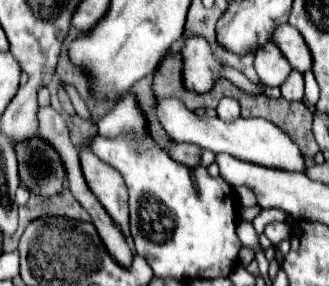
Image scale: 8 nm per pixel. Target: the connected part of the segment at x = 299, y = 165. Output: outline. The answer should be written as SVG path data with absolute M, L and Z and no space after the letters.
M158 99L158 117L168 131L168 135L176 143L196 143L200 147L210 149L212 153L228 153L236 159L262 165L268 169L282 169L294 173L306 173L304 155L298 145L272 121L266 119L236 119L232 123L224 123L218 117L198 117L194 111L186 109L186 105L178 99Z

